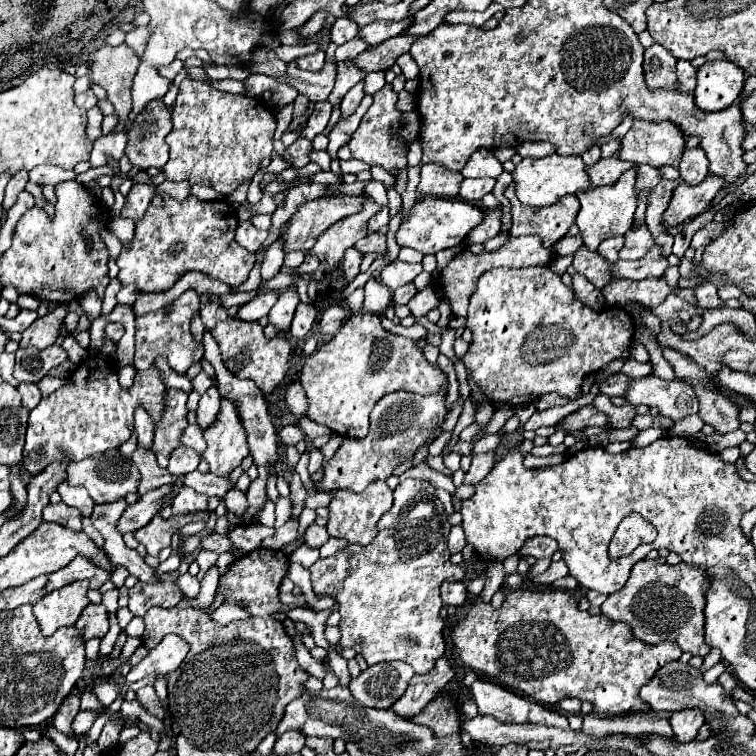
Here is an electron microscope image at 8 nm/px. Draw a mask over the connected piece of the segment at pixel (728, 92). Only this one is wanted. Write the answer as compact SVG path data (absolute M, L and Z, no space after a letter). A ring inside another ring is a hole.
M730 60L706 62L698 68L698 84L694 90L696 106L704 112L728 108L740 96L746 74Z

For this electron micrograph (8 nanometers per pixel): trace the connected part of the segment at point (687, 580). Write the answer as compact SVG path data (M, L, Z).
M642 560L634 564L626 584L606 598L600 606L602 614L614 622L626 622L634 630L634 638L646 644L660 644L664 640L676 642L684 652L692 656L706 656L710 646L704 642L704 592L708 580L704 568L692 568L686 564L658 564L654 560Z

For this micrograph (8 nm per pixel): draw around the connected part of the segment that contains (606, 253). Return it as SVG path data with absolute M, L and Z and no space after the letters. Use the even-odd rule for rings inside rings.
M614 236L614 238L606 238L600 246L598 246L598 254L602 254L602 258L606 258L608 262L616 262L618 260L618 250L624 244L624 236Z

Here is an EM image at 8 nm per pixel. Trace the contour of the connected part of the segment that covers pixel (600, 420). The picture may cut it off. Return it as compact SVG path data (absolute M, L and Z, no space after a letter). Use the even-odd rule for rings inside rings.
M584 406L584 408L576 410L574 414L568 414L566 420L564 420L564 426L566 426L566 430L570 430L570 432L582 430L582 428L586 428L586 426L612 428L612 426L610 426L610 418L608 418L604 412L594 410L592 406Z

